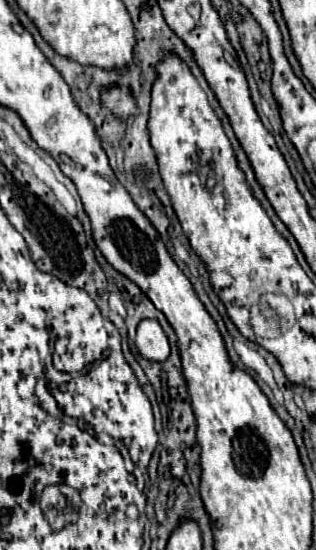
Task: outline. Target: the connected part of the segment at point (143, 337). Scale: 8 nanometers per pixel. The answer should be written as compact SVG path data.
M143 319L137 325L137 337L135 337L135 347L139 349L141 357L147 361L163 363L169 357L169 339L155 319Z

